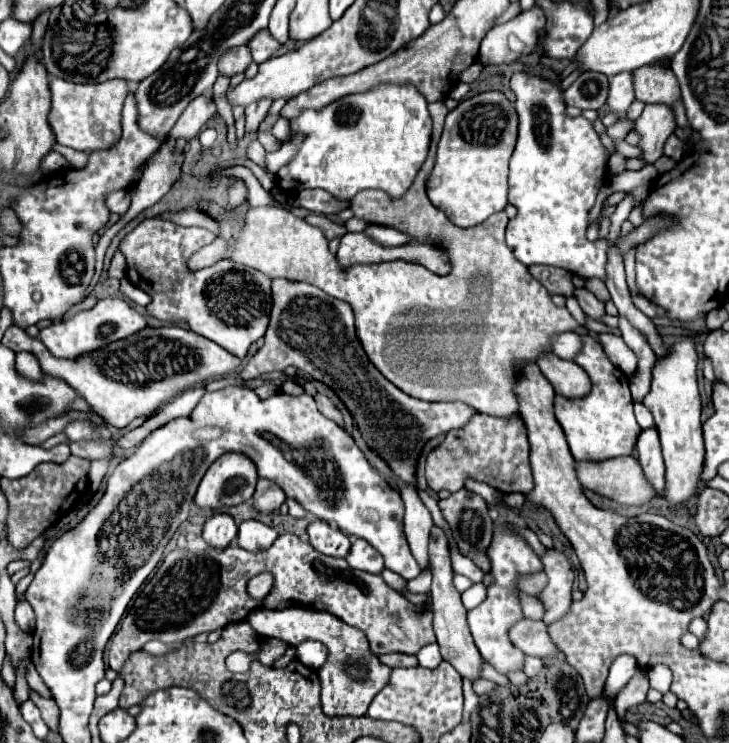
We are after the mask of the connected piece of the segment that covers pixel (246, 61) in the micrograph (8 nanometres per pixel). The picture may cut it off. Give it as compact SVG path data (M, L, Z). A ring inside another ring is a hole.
M247 46L229 50L221 60L219 60L219 74L233 78L235 74L241 74L247 70L247 66L251 64L251 52L247 50Z

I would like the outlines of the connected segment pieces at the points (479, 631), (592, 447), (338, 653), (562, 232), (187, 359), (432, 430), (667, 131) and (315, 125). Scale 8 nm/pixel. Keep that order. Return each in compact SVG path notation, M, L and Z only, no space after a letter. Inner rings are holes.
M505 524L497 526L495 528L495 534L493 534L493 542L489 546L489 558L491 558L491 576L495 578L495 582L487 588L487 598L477 606L473 608L469 614L467 614L467 622L469 622L469 628L471 628L471 634L473 634L473 640L479 648L479 654L483 656L483 660L487 660L489 664L495 666L495 670L499 670L501 674L507 674L511 670L521 670L523 666L523 652L519 648L515 648L507 636L509 628L523 618L523 612L521 612L521 604L519 604L519 598L517 598L517 586L515 586L515 580L519 574L535 574L535 572L541 572L543 566L541 566L541 560L539 556L527 546L525 540L521 540L519 536L513 536L511 532L507 532L503 528Z
M587 334L581 336L581 342L583 342L581 350L573 358L573 362L581 364L581 368L591 378L589 396L565 398L561 394L555 394L555 418L567 436L571 454L575 460L595 460L595 462L631 454L637 446L641 428L633 414L629 380L617 366L609 362L603 348L591 336Z
M291 606L281 612L261 608L251 612L247 622L253 626L253 630L257 630L257 634L279 638L289 646L297 646L303 640L319 640L327 646L327 662L317 670L317 676L321 682L321 708L329 718L365 716L371 700L377 696L377 692L381 692L381 686L389 682L391 668L381 664L379 658L369 650L367 636L361 630L331 616L329 612L307 610L301 606Z
M519 72L513 74L511 78L511 90L517 96L515 110L519 114L519 138L509 164L509 204L517 208L517 216L509 220L507 246L527 266L551 264L583 278L605 280L609 242L607 240L589 242L585 236L589 226L587 222L589 210L593 208L593 200L597 198L599 188L605 184L605 172L607 172L605 148L589 120L585 120L583 116L569 118L565 114L565 104L559 86L551 84L549 80L541 80L537 76ZM539 214L553 214L553 218L549 218L549 226L539 226Z
M9 326L3 336L3 346L9 346L13 352L35 354L43 374L67 382L87 402L91 414L101 416L109 426L115 428L125 428L135 418L155 412L185 388L203 384L211 378L229 376L241 366L237 356L181 326L145 328L129 338L111 342L75 360L51 356L39 338L31 338L17 326Z
M273 280L271 320L265 332L263 348L239 372L241 380L253 380L261 374L295 366L311 380L329 386L351 412L357 430L367 446L377 452L387 466L409 486L417 490L417 458L431 438L461 428L471 416L471 406L463 402L423 402L411 398L393 386L369 362L357 334L353 310L319 288L303 288L303 282Z
M647 104L639 120L635 120L635 132L641 136L637 148L641 150L641 160L645 164L655 164L663 156L663 144L675 130L673 110L669 106Z
M377 84L373 88L369 88L367 92L359 92L359 94L349 94L347 98L339 98L335 102L331 102L329 106L321 108L321 110L305 110L301 112L297 118L289 120L289 128L291 128L291 134L289 138L301 134L303 136L303 142L301 142L301 148L297 150L297 154L285 164L279 168L277 172L277 186L287 194L287 196L297 196L301 190L293 190L295 188L321 188L321 190L327 190L331 192L335 198L339 200L351 200L357 192L365 190L365 188L377 188L377 190L383 190L387 194L391 194L393 198L401 198L405 194L405 190L409 190L413 178L417 176L421 164L425 162L427 158L427 150L429 150L429 140L431 140L431 118L429 118L429 112L427 112L427 100L425 96L421 96L419 90L415 90L411 84L403 84L403 86L397 86L397 84Z

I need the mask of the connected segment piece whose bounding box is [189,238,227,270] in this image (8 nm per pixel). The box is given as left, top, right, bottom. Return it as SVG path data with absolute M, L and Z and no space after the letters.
M215 238L215 242L211 242L209 246L201 248L199 252L195 252L195 254L189 258L189 270L207 268L207 266L215 264L217 260L225 258L225 252L227 252L225 240L223 240L223 238Z

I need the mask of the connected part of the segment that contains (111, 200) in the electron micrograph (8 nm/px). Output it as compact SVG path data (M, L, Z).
M119 190L119 192L111 192L109 198L107 198L107 206L113 214L119 214L123 216L127 210L129 210L129 204L131 204L131 198L129 198L129 192L125 190Z

